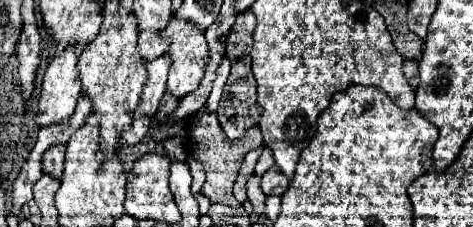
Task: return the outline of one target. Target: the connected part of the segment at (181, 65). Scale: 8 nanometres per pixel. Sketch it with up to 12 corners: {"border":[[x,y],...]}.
{"border":[[170,19],[162,37],[172,57],[168,93],[196,91],[204,77],[204,33]]}

